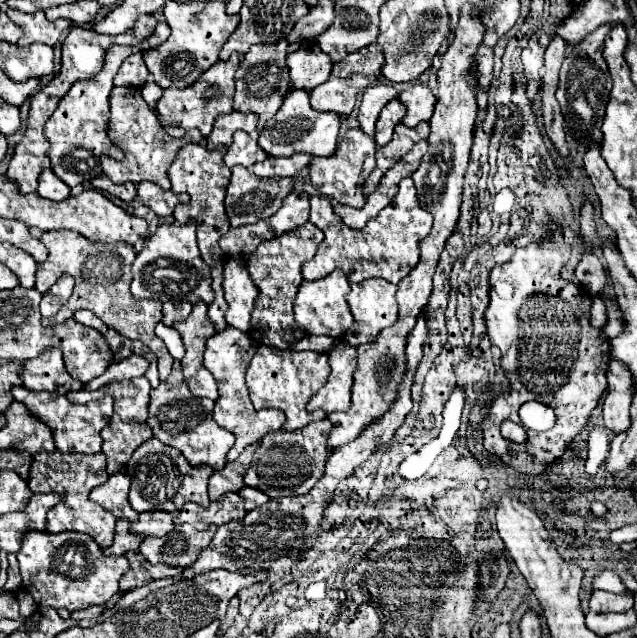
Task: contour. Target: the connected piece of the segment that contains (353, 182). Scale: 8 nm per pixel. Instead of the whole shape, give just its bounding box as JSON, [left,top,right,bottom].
[308,129,376,209]

